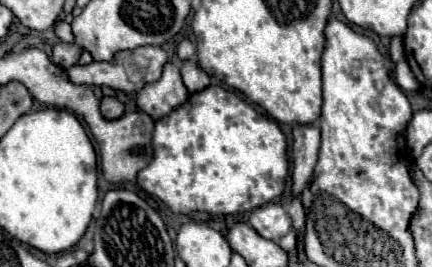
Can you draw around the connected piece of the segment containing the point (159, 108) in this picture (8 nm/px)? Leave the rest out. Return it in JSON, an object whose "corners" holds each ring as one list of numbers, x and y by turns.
{"corners":[[173,62,165,64,163,76,137,94,137,106,147,112,153,120,163,118,189,98,189,90,181,80,179,66]]}

